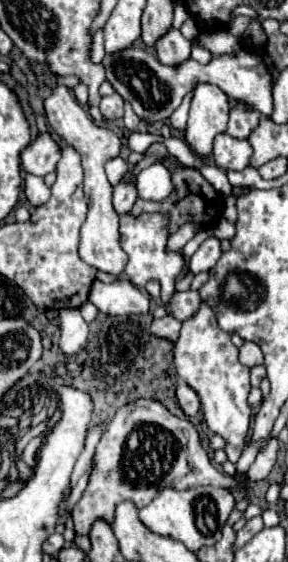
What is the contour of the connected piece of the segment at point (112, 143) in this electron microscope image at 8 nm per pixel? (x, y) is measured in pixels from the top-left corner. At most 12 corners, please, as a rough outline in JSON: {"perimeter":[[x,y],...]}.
{"perimeter":[[55,87],[51,129],[83,157],[85,197],[79,255],[121,275],[119,217],[105,161],[121,141],[97,127],[75,95]]}

